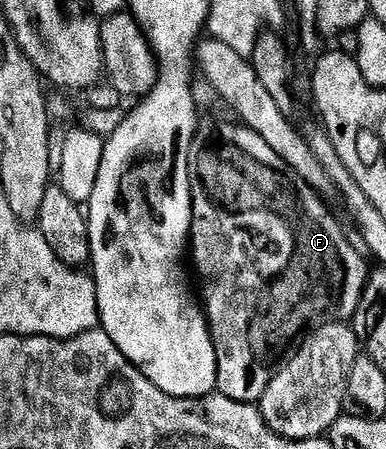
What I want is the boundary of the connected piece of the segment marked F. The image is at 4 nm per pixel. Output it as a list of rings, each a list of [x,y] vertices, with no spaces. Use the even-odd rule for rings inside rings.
[[[221,122],[218,126],[202,125],[198,129],[191,144],[189,153],[189,179],[193,189],[193,223],[189,229],[189,241],[191,243],[191,258],[197,261],[197,274],[201,282],[209,286],[203,297],[203,309],[205,319],[209,322],[211,340],[215,344],[215,356],[217,357],[217,390],[223,396],[227,396],[236,402],[260,403],[263,392],[267,392],[267,384],[275,380],[277,370],[289,361],[290,357],[301,349],[301,345],[313,334],[313,332],[326,325],[330,320],[336,319],[341,306],[346,306],[349,312],[356,310],[361,293],[365,291],[367,277],[366,259],[348,242],[346,227],[337,223],[337,218],[325,207],[326,199],[318,194],[303,181],[259,136],[255,131],[244,124],[232,126],[229,122]]]

